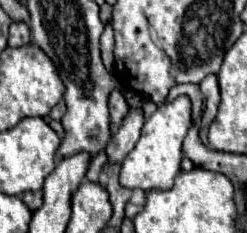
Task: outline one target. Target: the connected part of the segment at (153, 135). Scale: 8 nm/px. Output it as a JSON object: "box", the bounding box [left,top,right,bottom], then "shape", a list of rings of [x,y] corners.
{"box":[119,97,191,189],"shape":[[[177,97],[169,103],[163,103],[151,117],[145,119],[141,137],[135,149],[123,159],[119,181],[127,189],[171,189],[173,179],[181,169],[181,143],[191,125],[191,101],[187,97]]]}

